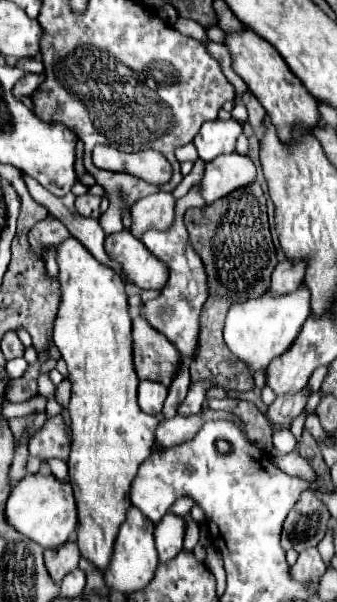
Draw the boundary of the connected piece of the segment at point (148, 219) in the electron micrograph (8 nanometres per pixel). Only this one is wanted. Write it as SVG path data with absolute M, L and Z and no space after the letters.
M156 192L152 196L140 198L134 206L132 206L132 234L144 236L144 232L148 232L150 228L158 228L162 232L166 232L166 228L170 228L170 224L174 222L174 206L176 206L176 198L168 192Z

